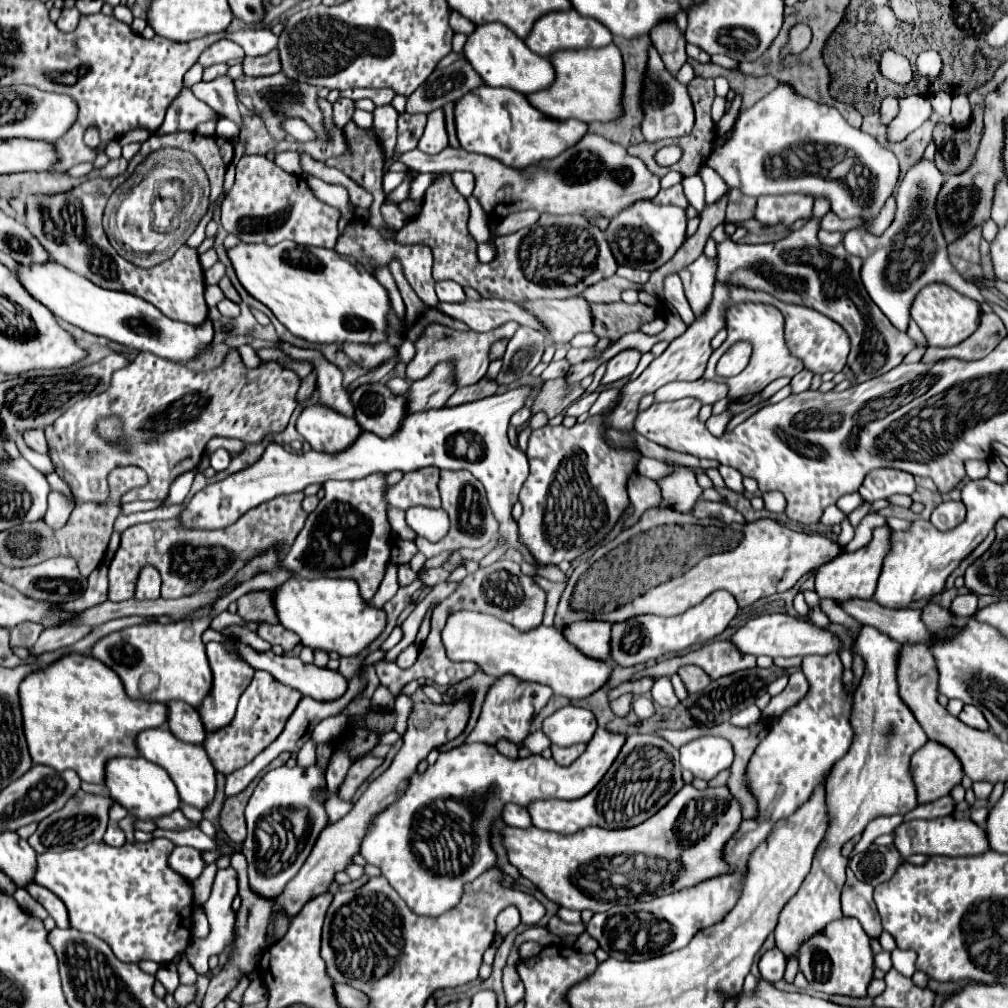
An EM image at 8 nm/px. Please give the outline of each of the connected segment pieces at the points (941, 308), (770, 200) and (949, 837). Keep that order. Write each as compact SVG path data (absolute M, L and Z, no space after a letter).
M930 283L926 285L914 299L912 319L918 323L922 333L932 347L954 347L968 339L980 325L980 303L954 291L946 283Z
M764 195L758 197L756 219L764 223L784 223L790 225L798 219L810 219L812 197L806 195Z
M940 817L934 821L910 821L902 823L894 831L896 839L894 845L900 851L902 859L914 855L914 853L926 853L926 855L960 855L960 857L976 857L980 853L990 851L988 835L982 827L978 827L972 819L952 819L952 817Z

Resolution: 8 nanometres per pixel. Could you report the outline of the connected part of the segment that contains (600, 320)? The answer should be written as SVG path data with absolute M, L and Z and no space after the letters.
M624 301L618 303L596 303L592 305L594 313L594 333L598 337L608 337L610 341L638 331L640 325L652 321L656 317L656 309L636 303L628 305Z

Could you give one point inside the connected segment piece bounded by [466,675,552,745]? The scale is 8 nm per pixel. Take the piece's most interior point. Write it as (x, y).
(510, 704)

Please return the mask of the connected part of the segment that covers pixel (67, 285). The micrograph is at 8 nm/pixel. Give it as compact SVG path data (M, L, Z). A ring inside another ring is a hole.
M42 263L20 267L18 275L20 283L26 287L26 291L44 303L56 317L92 333L106 337L110 341L122 343L126 347L134 347L138 351L150 351L162 359L174 361L174 363L188 363L198 361L208 345L212 345L214 339L214 327L212 321L206 319L200 323L200 327L192 327L174 319L168 319L160 309L156 309L152 303L132 295L132 293L120 293L112 289L102 289L88 281L86 277L68 271L60 263Z

